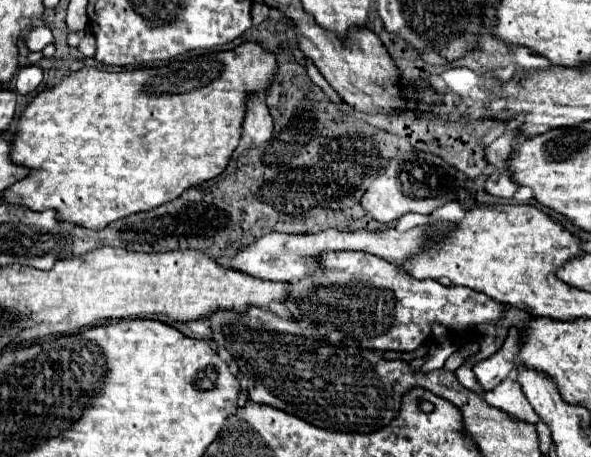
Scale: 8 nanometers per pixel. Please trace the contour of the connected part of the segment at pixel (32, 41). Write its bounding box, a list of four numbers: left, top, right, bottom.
[24,25,54,51]

